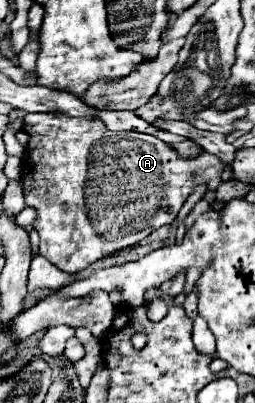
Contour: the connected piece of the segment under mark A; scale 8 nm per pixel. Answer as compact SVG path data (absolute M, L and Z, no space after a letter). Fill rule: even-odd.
M32 112L24 116L22 128L26 132L42 130L38 134L30 134L22 164L24 200L26 206L36 210L32 226L40 234L38 254L48 258L64 272L80 272L92 262L114 254L116 250L138 244L160 226L172 224L178 216L178 210L196 190L196 186L208 184L210 190L218 188L224 168L222 162L208 152L202 152L192 160L184 160L172 146L156 136L140 132L112 132L98 116L70 118L54 112Z

